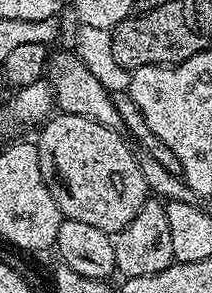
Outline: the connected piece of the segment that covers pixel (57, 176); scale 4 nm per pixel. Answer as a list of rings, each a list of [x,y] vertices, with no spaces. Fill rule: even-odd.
[[[55,113],[42,124],[39,133],[41,177],[45,177],[64,219],[93,225],[114,237],[149,202],[139,159],[131,152],[132,144],[116,128],[97,125],[89,117]]]

